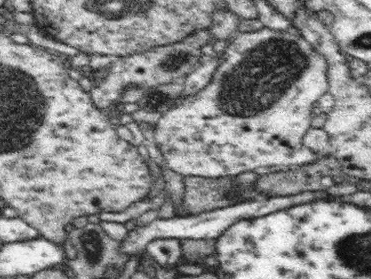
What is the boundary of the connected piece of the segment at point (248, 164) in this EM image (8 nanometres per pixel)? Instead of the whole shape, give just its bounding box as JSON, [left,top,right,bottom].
[154,27,330,178]

